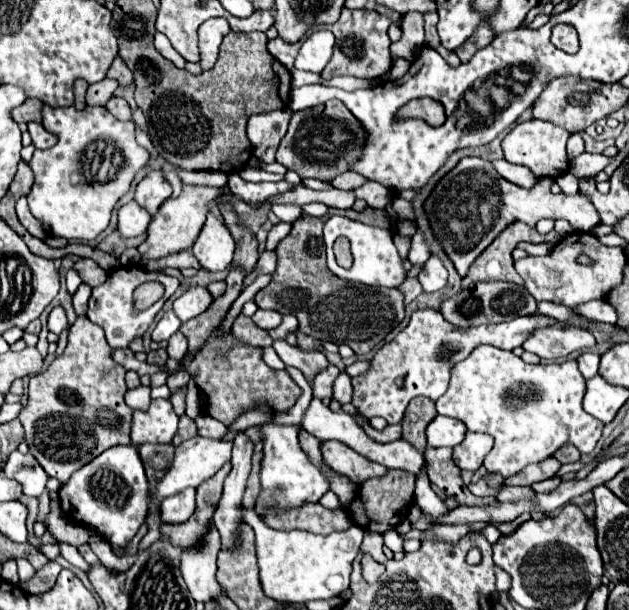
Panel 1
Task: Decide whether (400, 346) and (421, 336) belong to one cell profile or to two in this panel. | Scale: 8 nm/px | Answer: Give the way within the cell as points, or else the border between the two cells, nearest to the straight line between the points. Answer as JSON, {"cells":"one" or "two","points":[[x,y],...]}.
{"cells":"one","points":[[410,342]]}

